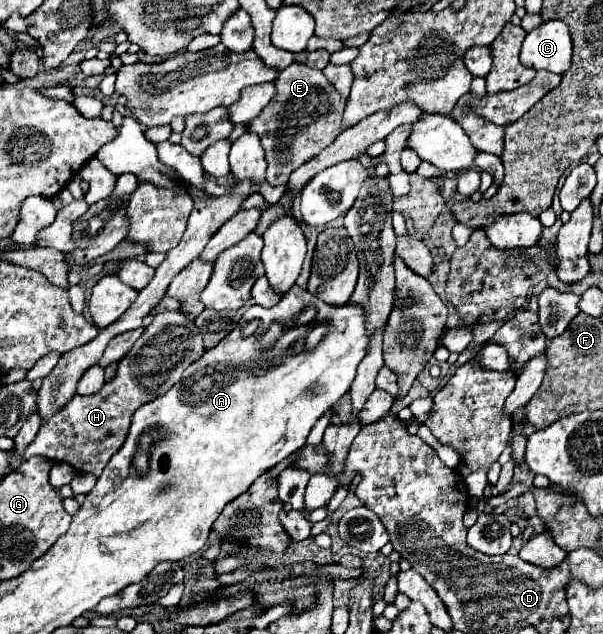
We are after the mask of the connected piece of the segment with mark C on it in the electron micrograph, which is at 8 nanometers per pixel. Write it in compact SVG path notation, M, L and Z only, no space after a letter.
M548 20L528 32L520 62L526 68L548 70L554 74L564 74L570 68L572 40L568 26L562 20Z

